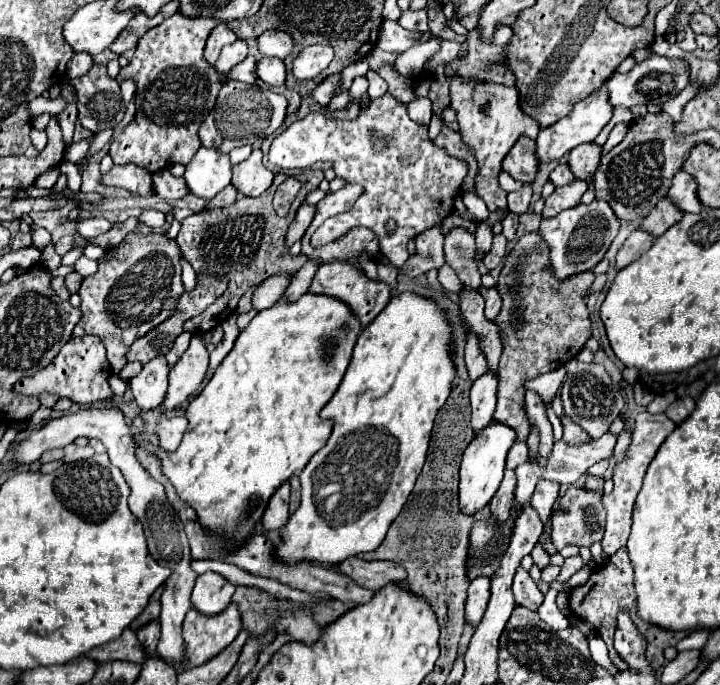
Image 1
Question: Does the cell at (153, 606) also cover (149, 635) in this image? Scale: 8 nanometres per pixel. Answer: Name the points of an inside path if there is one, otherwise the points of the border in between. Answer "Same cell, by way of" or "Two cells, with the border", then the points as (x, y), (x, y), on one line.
Two cells, with the border (136, 631), (141, 626), (144, 626), (145, 624), (152, 622), (153, 620), (158, 620)

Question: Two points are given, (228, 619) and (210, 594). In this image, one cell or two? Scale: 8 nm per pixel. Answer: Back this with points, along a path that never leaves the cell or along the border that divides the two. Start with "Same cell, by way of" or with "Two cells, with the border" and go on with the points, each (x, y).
Two cells, with the border (192, 607), (203, 614), (215, 615), (223, 612), (232, 602)

